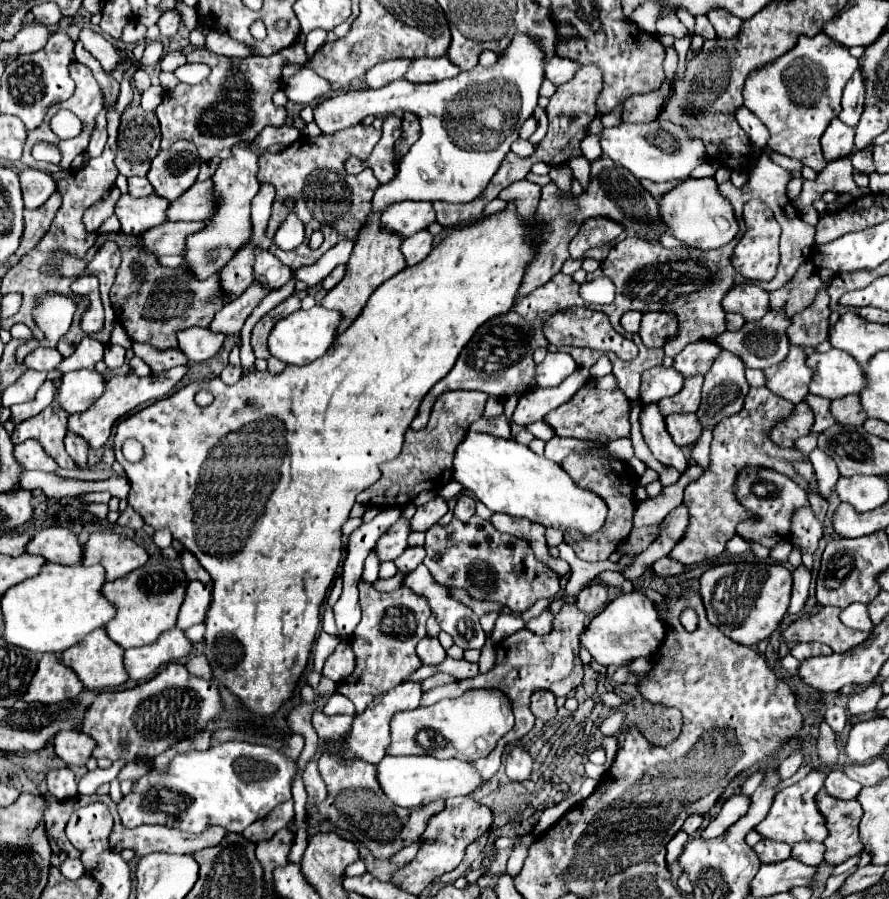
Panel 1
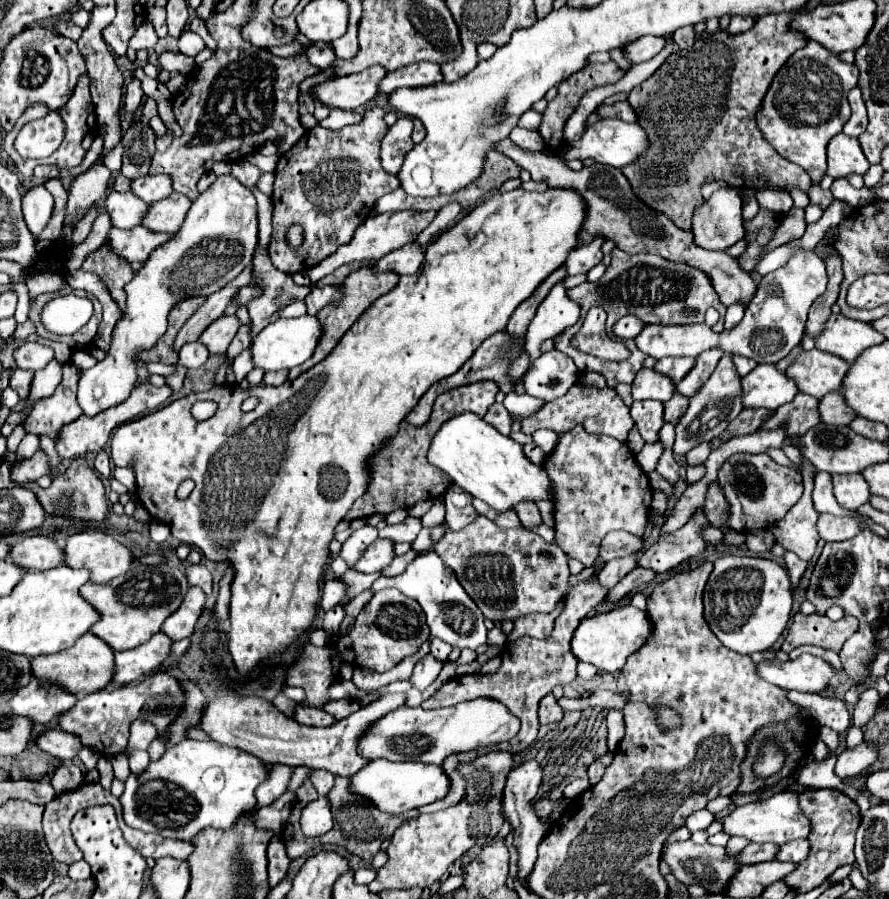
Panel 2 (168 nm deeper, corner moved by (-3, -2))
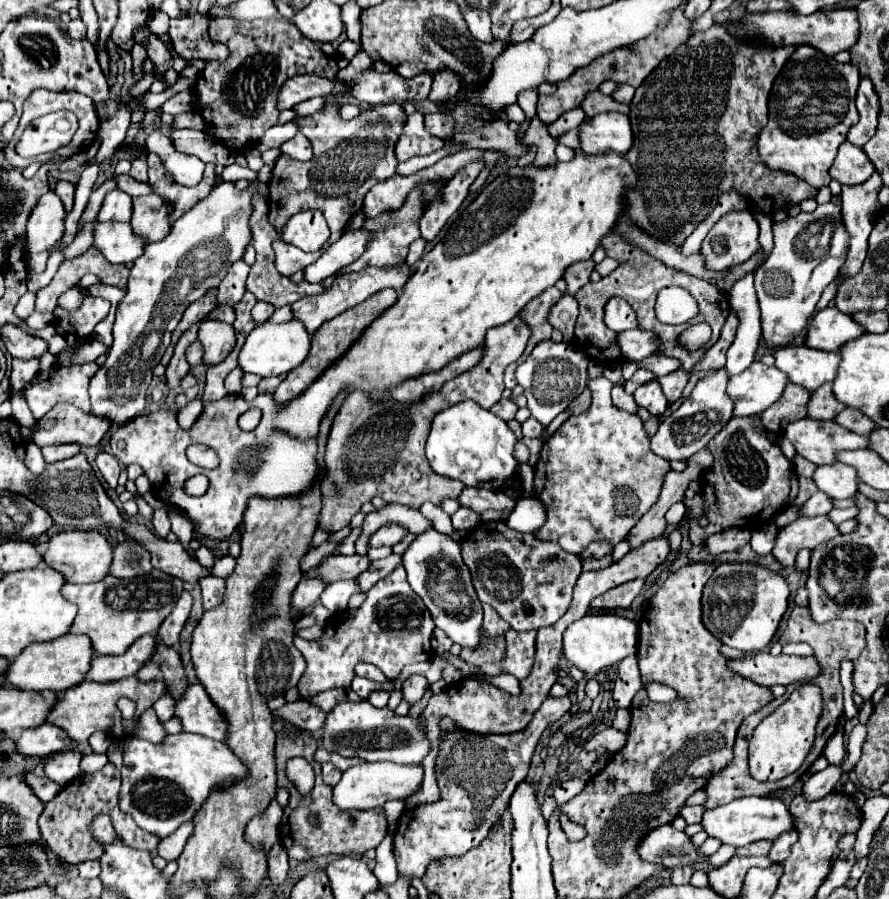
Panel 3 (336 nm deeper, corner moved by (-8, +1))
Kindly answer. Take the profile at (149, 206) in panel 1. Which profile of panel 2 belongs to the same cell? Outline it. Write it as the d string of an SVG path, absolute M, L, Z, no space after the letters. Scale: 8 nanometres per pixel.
M111 192L105 200L105 210L111 216L111 224L115 228L129 230L133 226L139 226L147 208L149 206L145 202L141 202L141 198L131 196L131 192L127 192L127 194Z

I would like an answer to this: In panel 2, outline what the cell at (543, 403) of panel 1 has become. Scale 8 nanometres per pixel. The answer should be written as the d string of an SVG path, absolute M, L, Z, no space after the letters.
M509 392L503 400L505 408L511 412L511 414L517 414L517 416L531 416L533 412L537 412L541 406L543 406L543 400L535 400L533 396L529 394L517 394L517 392Z

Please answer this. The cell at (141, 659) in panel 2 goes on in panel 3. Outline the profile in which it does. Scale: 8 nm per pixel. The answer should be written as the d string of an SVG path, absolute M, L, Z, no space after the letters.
M142 635L124 655L96 655L92 669L88 673L90 681L120 681L136 675L142 665L146 665L156 653L156 635Z

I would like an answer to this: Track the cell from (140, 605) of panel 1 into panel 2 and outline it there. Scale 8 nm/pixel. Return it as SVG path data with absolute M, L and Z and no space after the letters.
M135 562L125 576L117 576L105 584L85 584L85 588L81 588L81 598L89 600L89 604L101 612L101 620L93 624L91 632L113 650L131 650L159 632L165 618L169 618L183 602L187 588L185 572L175 562L157 566Z

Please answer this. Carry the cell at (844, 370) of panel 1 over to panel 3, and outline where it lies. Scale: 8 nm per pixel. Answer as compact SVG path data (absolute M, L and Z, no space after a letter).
M790 345L774 351L776 367L784 371L792 383L802 385L808 391L832 383L838 373L842 357L838 353L810 349L806 345Z

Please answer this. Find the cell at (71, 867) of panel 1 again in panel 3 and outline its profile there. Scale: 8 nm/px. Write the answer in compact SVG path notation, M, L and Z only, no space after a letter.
M84 861L78 865L78 873L82 879L92 879L92 877L98 877L100 873L100 865L98 861Z

